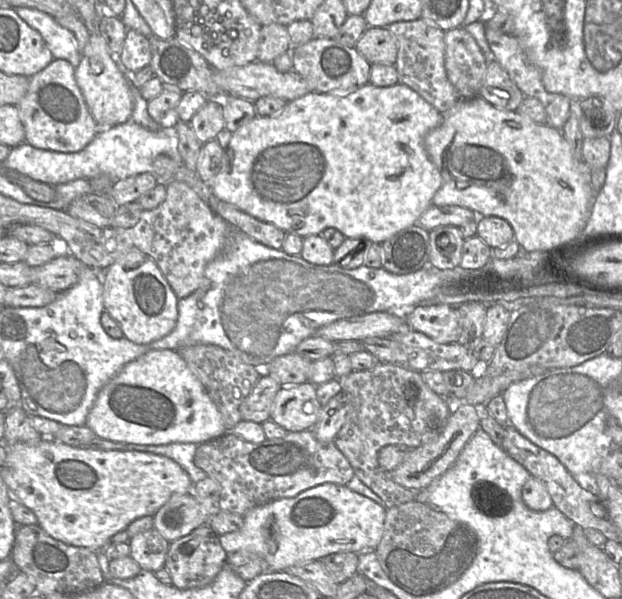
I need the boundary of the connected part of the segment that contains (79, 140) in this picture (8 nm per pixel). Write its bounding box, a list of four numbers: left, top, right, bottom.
[17,59,101,153]

